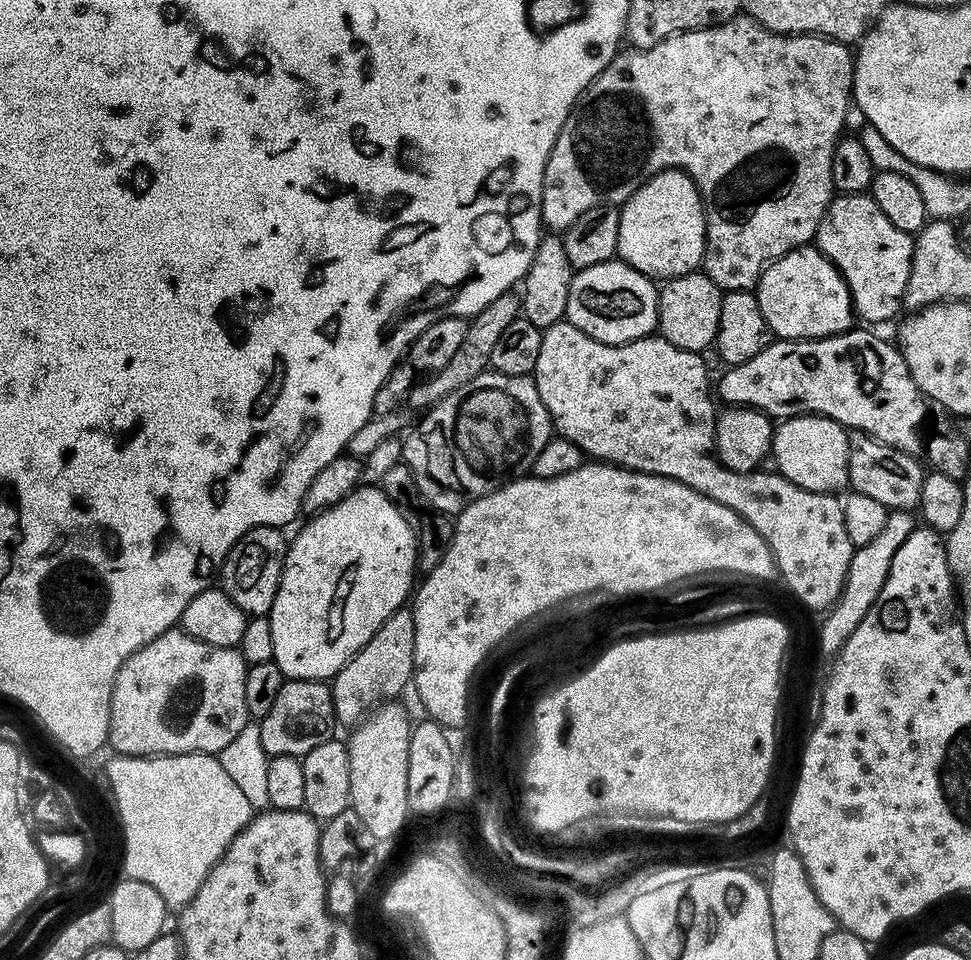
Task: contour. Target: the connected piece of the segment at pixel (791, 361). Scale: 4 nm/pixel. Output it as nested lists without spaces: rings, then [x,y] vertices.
[[[856,326],[837,336],[823,336],[813,340],[773,339],[765,343],[760,352],[754,354],[754,358],[744,364],[733,364],[727,369],[728,373],[720,380],[719,399],[724,399],[723,403],[728,406],[757,408],[773,418],[787,418],[804,413],[825,416],[837,420],[846,429],[865,432],[903,452],[923,453],[926,448],[926,397],[918,390],[899,347],[892,342],[887,344],[882,337],[867,332],[872,330],[864,328]]]

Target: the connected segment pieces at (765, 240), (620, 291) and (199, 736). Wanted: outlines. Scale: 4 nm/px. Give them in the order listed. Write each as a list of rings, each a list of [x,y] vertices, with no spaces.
[[[740,14],[722,24],[693,28],[691,32],[678,32],[674,36],[659,40],[649,48],[629,47],[617,52],[615,58],[597,74],[595,82],[577,100],[550,150],[538,205],[543,227],[556,234],[563,233],[564,229],[570,227],[586,210],[599,208],[601,204],[622,206],[651,176],[657,176],[659,172],[668,168],[678,168],[695,182],[696,189],[700,192],[700,201],[704,203],[704,275],[709,276],[724,292],[746,292],[755,289],[760,283],[761,272],[773,260],[815,241],[818,226],[828,211],[828,204],[834,195],[834,150],[845,131],[843,128],[844,119],[848,116],[848,104],[850,108],[854,100],[854,52],[848,48],[851,47],[847,43],[829,40],[826,36],[771,32],[769,28],[760,27],[747,15]]]
[[[619,258],[602,262],[598,266],[581,268],[570,282],[570,298],[566,298],[567,323],[578,326],[590,338],[603,344],[629,344],[657,331],[660,319],[660,297],[658,288],[649,277],[625,264]]]
[[[183,630],[163,632],[142,646],[116,675],[108,744],[122,756],[181,756],[189,752],[219,754],[250,723],[246,704],[249,665],[236,648],[210,646]]]

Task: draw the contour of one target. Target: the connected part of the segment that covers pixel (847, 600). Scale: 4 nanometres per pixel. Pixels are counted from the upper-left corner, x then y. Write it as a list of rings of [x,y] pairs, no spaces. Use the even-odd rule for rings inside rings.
[[[891,509],[887,516],[886,526],[882,528],[881,533],[866,546],[853,551],[840,596],[821,619],[824,624],[824,648],[826,650],[839,652],[850,634],[857,628],[858,623],[869,612],[870,606],[877,600],[877,596],[889,576],[890,562],[893,560],[894,554],[916,527],[916,521],[911,515],[913,513],[907,509]]]

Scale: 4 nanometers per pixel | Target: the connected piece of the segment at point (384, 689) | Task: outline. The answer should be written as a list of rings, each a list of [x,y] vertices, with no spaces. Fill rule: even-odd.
[[[411,607],[392,612],[366,646],[347,660],[331,681],[332,698],[336,701],[336,718],[352,726],[377,706],[391,701],[414,680],[414,618]]]

